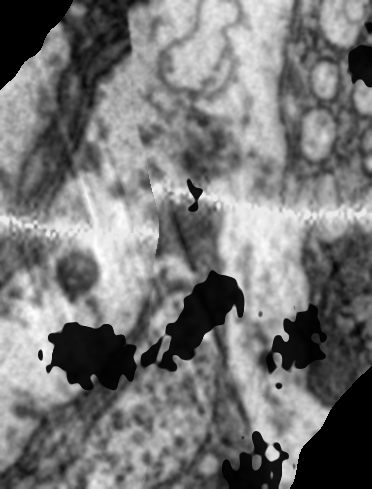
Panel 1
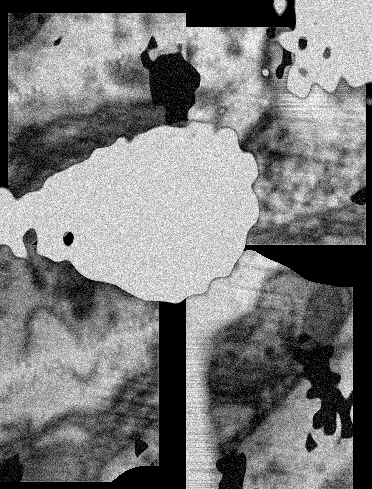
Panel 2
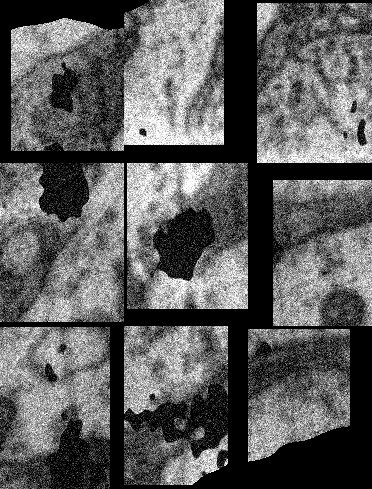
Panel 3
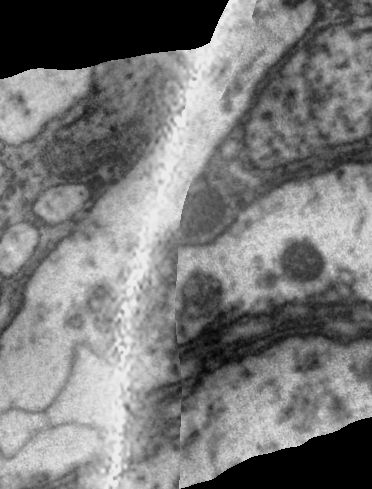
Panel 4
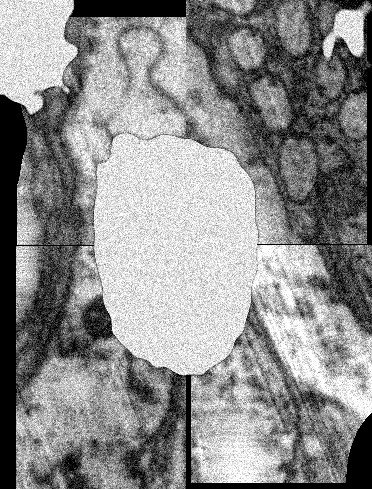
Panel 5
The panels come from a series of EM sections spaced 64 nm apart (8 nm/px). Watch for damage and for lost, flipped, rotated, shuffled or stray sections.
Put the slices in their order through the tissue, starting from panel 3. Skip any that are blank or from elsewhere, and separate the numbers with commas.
3, 1, 5, 2, 4

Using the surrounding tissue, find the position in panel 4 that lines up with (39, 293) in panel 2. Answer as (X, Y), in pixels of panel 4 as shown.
(74, 331)

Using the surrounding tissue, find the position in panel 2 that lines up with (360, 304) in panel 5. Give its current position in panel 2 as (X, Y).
(331, 317)

